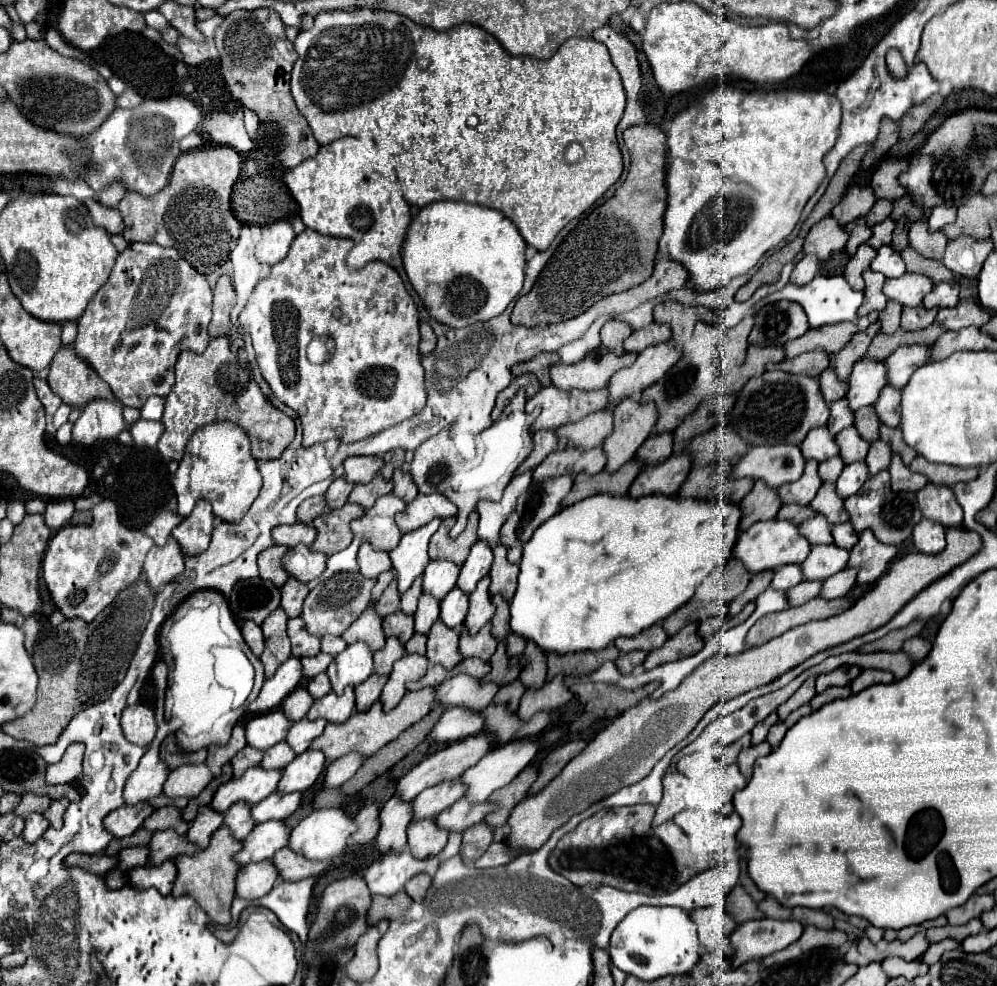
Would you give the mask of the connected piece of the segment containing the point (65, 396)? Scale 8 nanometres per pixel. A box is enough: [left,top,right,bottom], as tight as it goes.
[49,347,113,407]

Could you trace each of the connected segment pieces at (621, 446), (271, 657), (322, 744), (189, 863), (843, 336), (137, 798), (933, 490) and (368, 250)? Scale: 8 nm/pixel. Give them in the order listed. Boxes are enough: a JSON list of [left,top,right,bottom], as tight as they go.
[[603,399,657,469],[261,607,291,677],[311,687,437,761],[173,827,243,925],[783,321,861,357],[123,719,179,805],[917,483,963,527],[283,137,413,269]]

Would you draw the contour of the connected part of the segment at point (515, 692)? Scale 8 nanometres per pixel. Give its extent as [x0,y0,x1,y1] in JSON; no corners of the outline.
[493,679,525,711]

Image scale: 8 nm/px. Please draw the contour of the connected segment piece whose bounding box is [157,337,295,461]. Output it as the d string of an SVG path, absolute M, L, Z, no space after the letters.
M227 337L211 339L209 347L201 355L193 351L183 351L175 365L175 377L177 383L165 397L165 413L161 419L165 425L165 433L157 445L165 461L179 461L191 433L213 421L233 421L241 425L247 431L253 455L259 461L279 459L293 441L293 419L267 401L251 369L243 367L239 363L239 357L231 353Z

